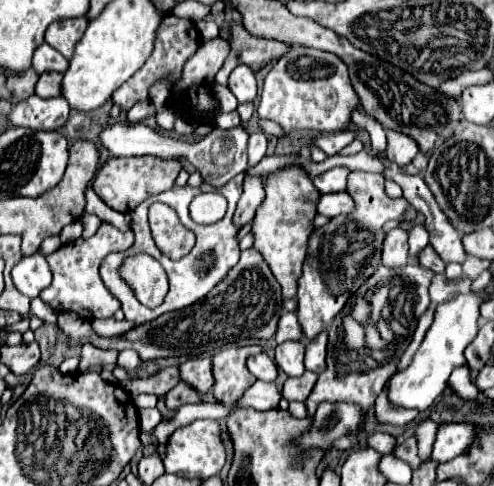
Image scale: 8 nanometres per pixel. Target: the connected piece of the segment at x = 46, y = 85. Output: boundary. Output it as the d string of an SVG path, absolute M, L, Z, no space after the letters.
M44 72L44 74L40 74L40 80L36 84L36 94L40 98L60 96L60 82L62 82L60 72Z

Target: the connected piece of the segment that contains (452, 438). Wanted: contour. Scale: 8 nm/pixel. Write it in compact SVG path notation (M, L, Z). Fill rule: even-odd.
M444 422L438 426L436 440L432 444L430 460L442 464L452 460L456 454L462 454L468 450L468 446L474 442L476 428L472 424L456 424L456 422Z

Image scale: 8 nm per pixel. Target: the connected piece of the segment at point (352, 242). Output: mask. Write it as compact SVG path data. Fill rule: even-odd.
M350 172L346 192L354 198L356 208L348 216L336 216L326 226L316 228L312 232L308 256L304 262L304 274L298 280L296 316L308 340L328 330L328 326L332 324L334 316L342 310L346 300L364 284L364 280L380 264L384 222L400 220L404 214L406 220L414 220L416 216L416 210L404 198L390 198L384 192L382 174ZM376 250L378 250L378 262L376 262Z

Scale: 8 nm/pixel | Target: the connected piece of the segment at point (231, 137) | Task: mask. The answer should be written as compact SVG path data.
M242 126L222 130L214 128L210 134L206 134L200 142L188 144L188 142L178 142L176 144L176 154L186 156L192 166L202 174L202 180L214 188L224 186L230 178L236 174L242 174L248 168L248 156L246 156L246 142L248 142L248 132Z

